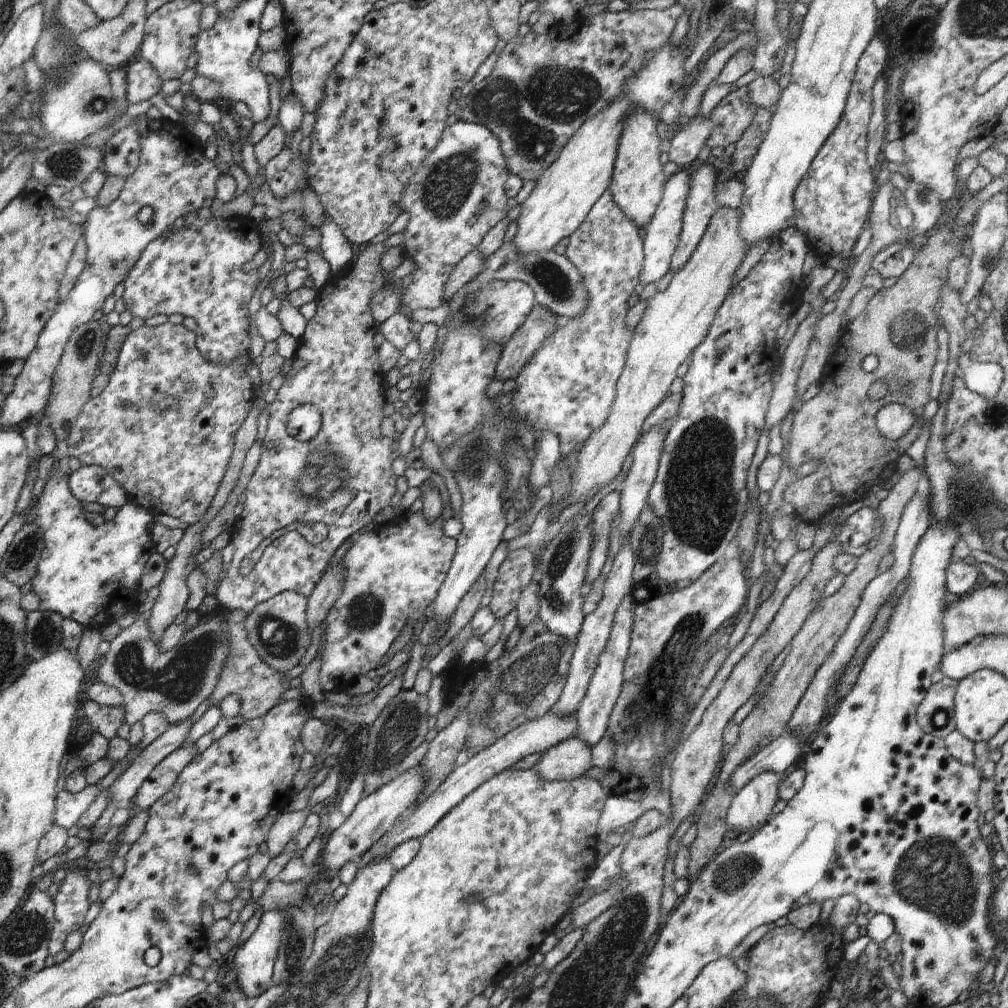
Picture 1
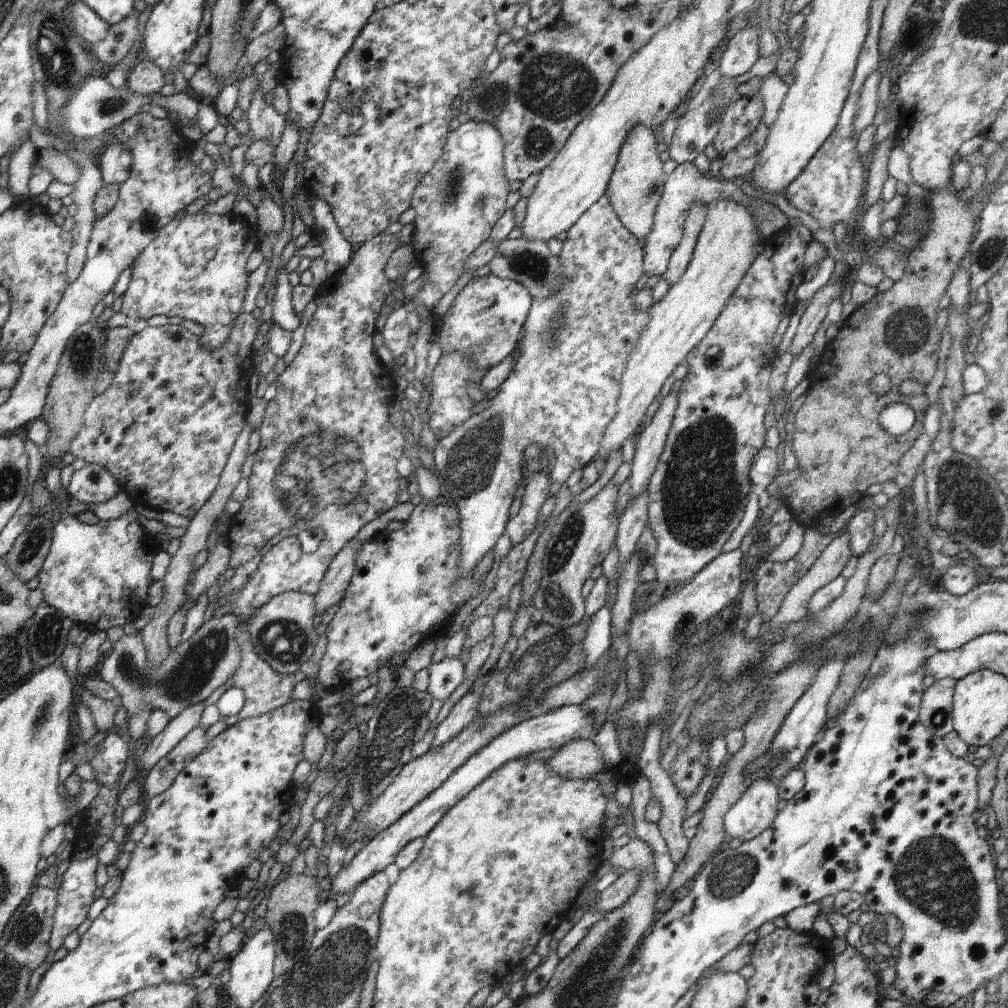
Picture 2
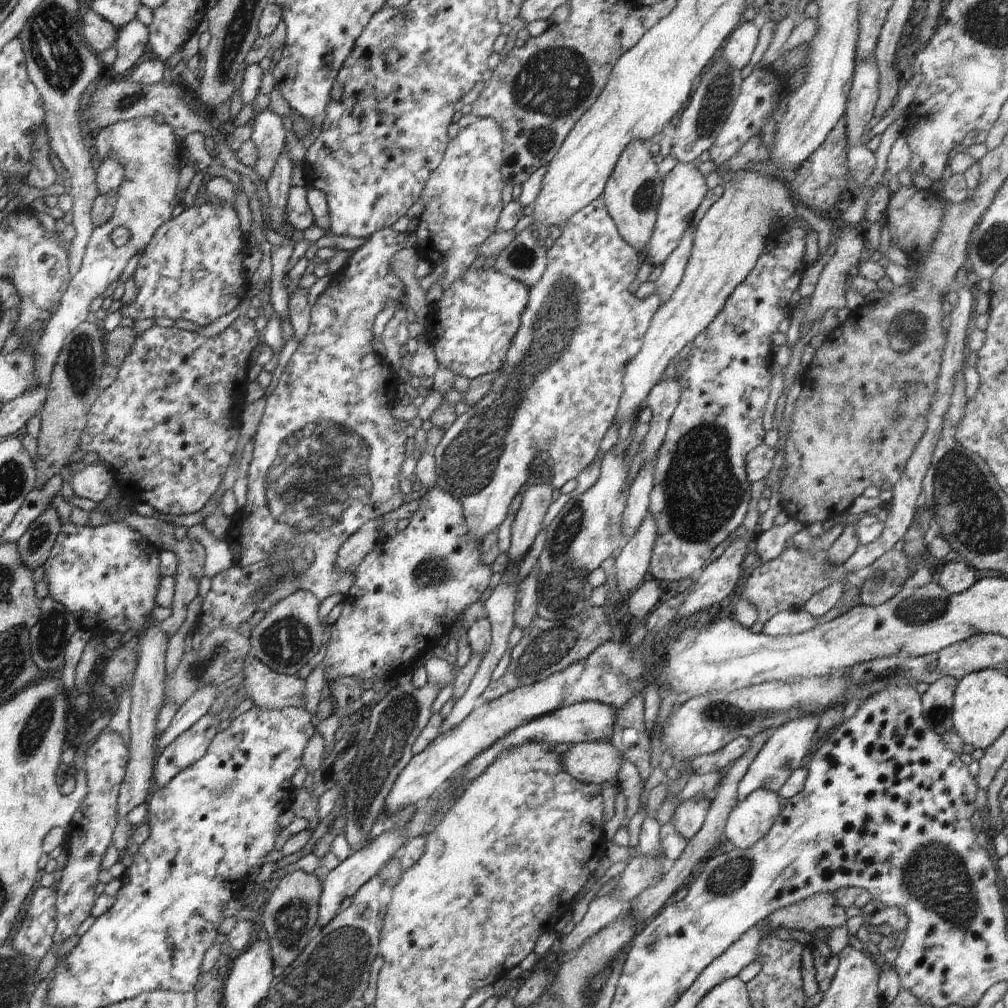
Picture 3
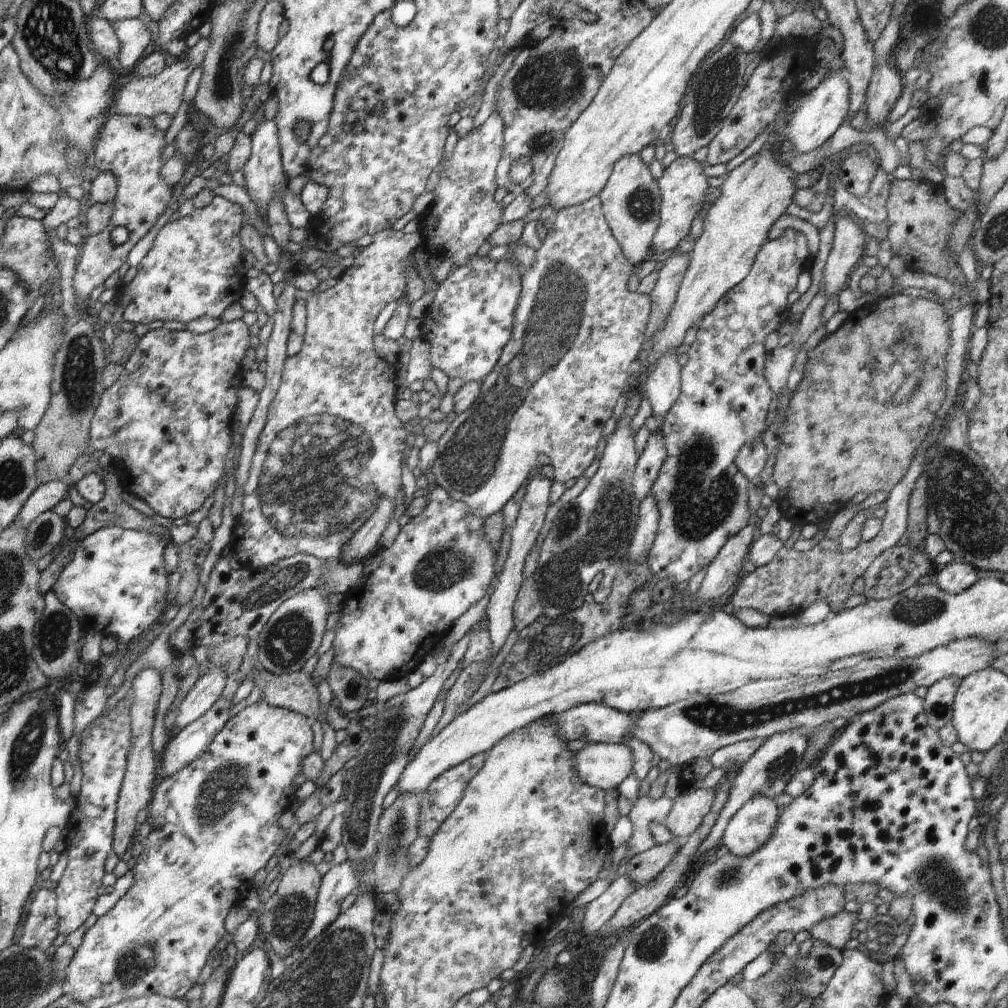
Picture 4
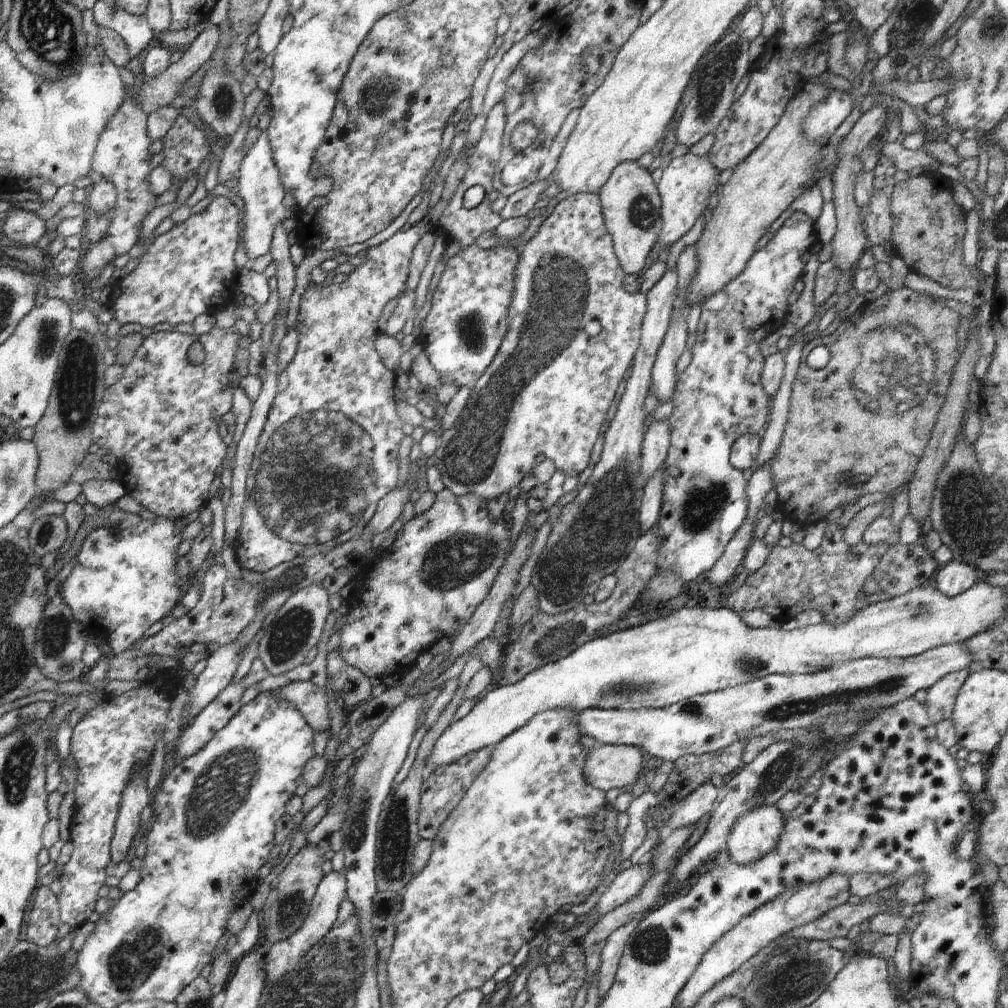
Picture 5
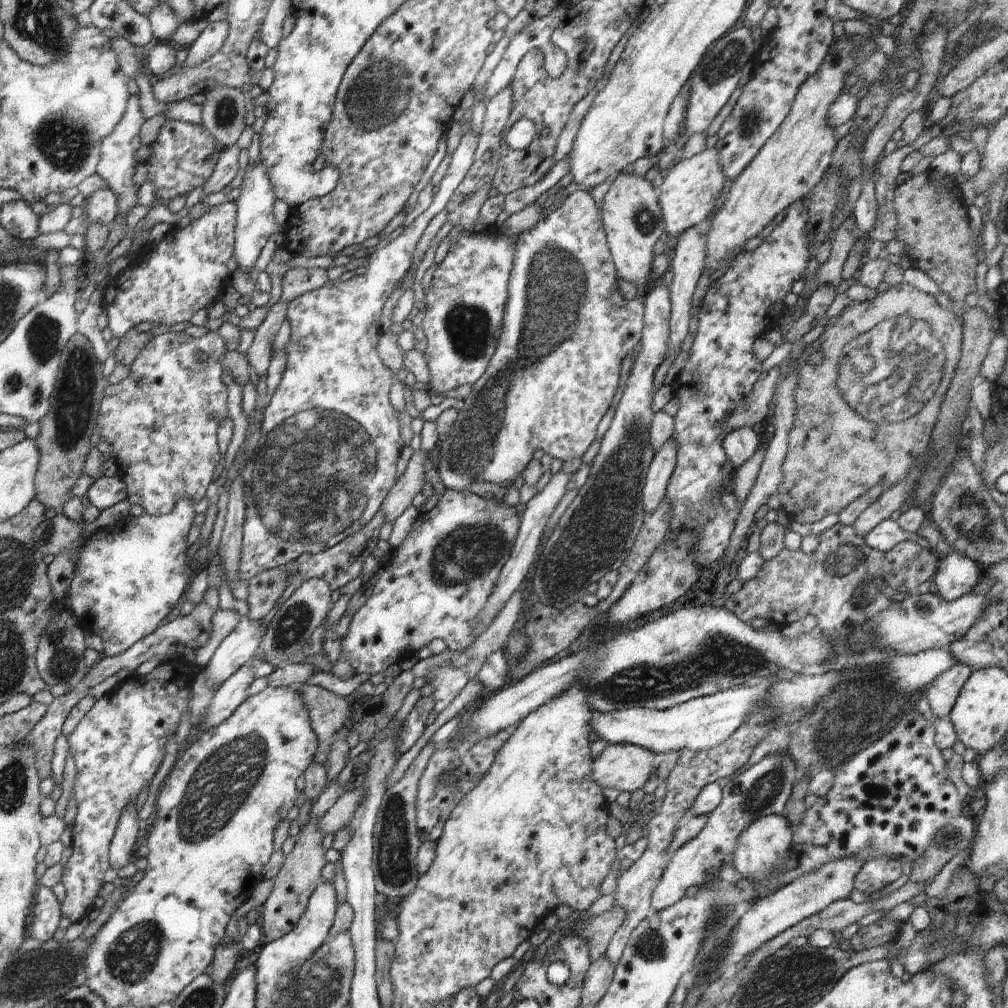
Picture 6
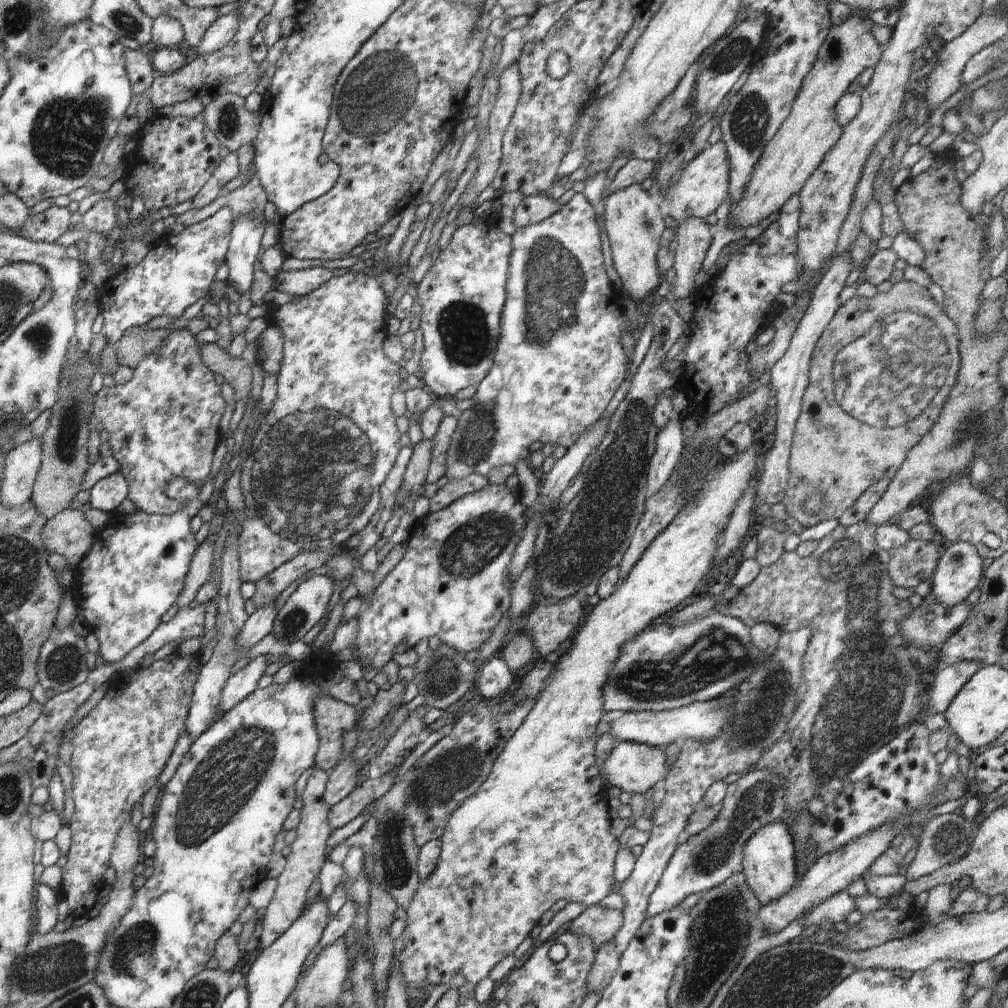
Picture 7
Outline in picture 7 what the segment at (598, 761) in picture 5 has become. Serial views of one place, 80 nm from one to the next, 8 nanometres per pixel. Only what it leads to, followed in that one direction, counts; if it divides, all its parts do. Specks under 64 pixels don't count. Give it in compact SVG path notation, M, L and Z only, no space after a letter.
M624 741L612 749L612 752L604 761L599 775L605 776L605 784L618 787L623 792L634 795L636 793L646 793L657 782L665 778L668 772L668 758L666 758L663 749Z

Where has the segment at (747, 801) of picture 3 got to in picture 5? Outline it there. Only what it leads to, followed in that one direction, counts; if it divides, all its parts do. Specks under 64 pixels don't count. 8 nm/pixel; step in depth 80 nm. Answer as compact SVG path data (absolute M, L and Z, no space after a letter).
M756 806L744 812L728 834L726 849L736 864L752 864L774 850L784 830L784 817L776 806Z

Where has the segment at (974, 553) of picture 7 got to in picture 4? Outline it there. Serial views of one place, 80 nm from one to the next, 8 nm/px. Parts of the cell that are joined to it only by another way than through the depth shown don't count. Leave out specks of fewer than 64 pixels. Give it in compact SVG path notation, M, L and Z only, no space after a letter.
M956 560L937 568L936 572L936 584L951 595L964 592L979 579L978 571L973 566L958 563Z

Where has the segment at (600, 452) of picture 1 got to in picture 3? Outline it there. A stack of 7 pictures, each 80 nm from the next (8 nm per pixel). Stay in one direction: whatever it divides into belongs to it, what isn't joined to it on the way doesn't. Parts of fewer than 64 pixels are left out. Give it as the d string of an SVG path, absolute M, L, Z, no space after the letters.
M741 170L732 172L732 179L725 183L724 193L708 210L694 230L693 245L684 276L676 289L676 292L660 306L651 320L650 328L643 338L640 352L627 364L625 368L623 387L624 392L619 400L618 416L615 424L619 429L618 418L624 417L634 422L640 410L645 405L646 397L650 389L656 384L667 368L671 368L672 359L688 342L692 342L712 322L712 319L722 310L726 299L753 269L761 250L764 250L765 242L773 230L770 224L780 217L799 216L794 212L794 196L785 180L781 180L764 172L754 170Z

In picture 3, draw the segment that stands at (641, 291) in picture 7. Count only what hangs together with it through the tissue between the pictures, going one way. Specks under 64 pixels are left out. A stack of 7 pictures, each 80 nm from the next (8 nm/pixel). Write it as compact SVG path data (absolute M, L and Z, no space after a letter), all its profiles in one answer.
M632 141L623 150L600 196L620 236L640 255L643 254L657 221L663 183L663 176L658 173L658 165L647 149L648 143Z

